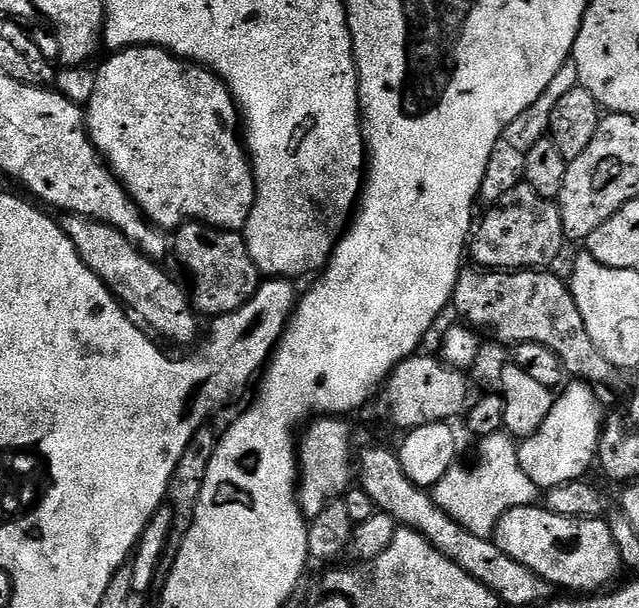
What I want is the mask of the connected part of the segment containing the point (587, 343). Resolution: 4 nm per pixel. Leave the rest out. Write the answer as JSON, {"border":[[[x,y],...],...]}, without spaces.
{"border":[[[464,266],[455,286],[453,311],[455,307],[463,318],[460,320],[472,328],[491,327],[499,343],[537,343],[553,349],[562,360],[566,374],[576,380],[591,385],[607,383],[617,375],[617,368],[593,345],[593,337],[589,337],[585,321],[581,321],[581,309],[577,309],[570,286],[553,272],[551,269],[505,271]]]}

